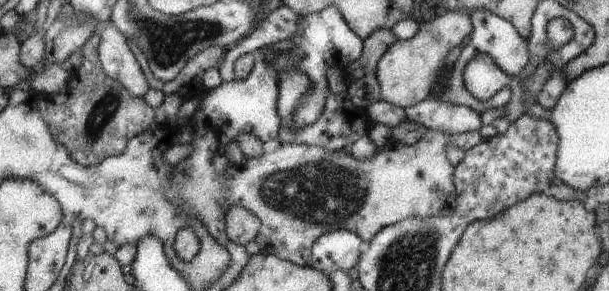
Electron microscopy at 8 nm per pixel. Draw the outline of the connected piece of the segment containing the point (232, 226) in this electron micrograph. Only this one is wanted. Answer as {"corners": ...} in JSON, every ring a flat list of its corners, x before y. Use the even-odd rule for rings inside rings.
{"corners":[[243,206,228,207,225,214,225,234,231,242,247,247,249,242,255,240,260,228,261,222,253,212]]}

